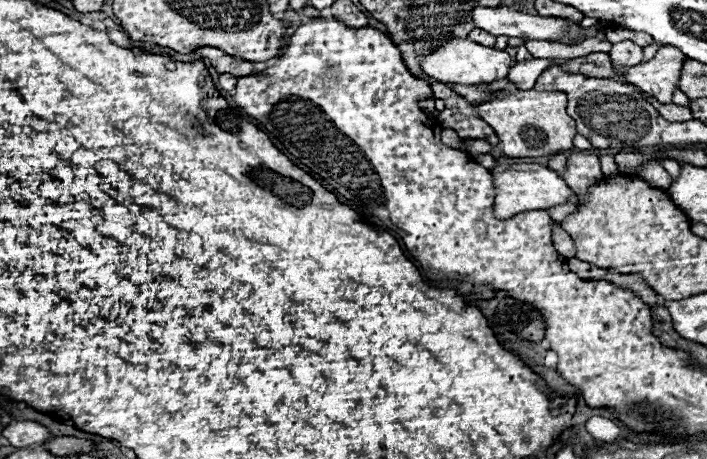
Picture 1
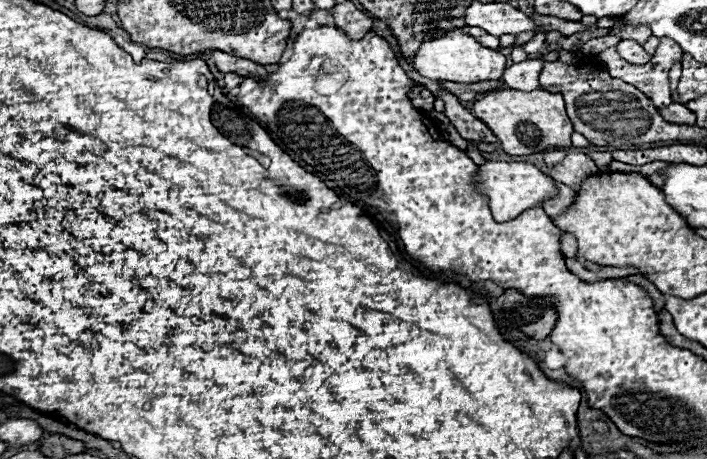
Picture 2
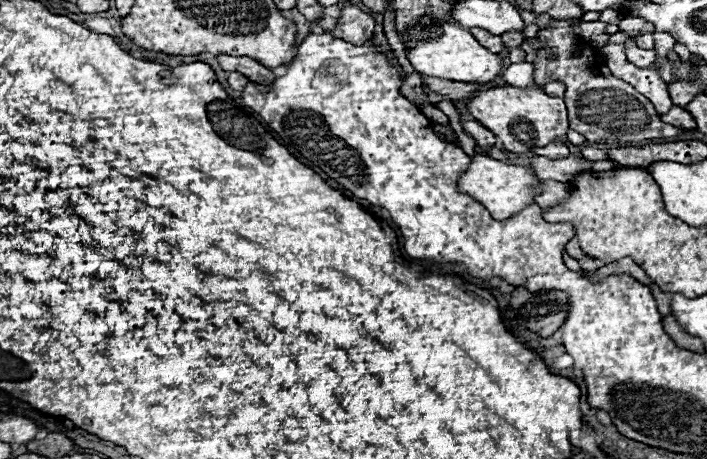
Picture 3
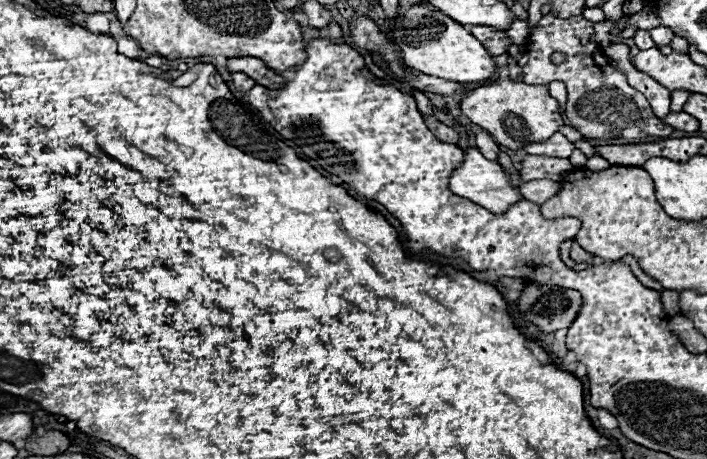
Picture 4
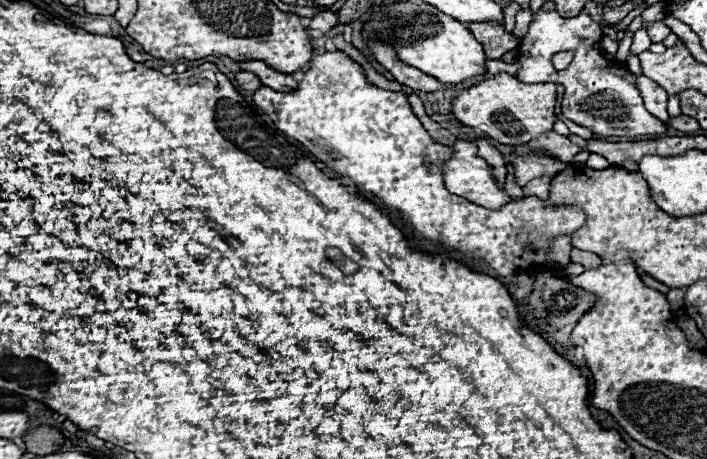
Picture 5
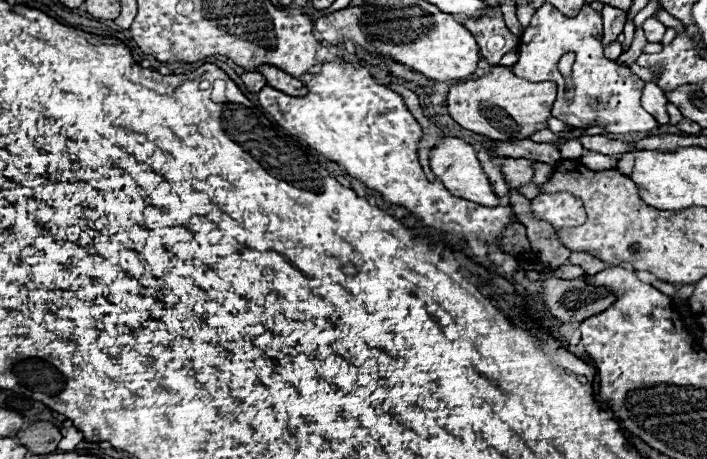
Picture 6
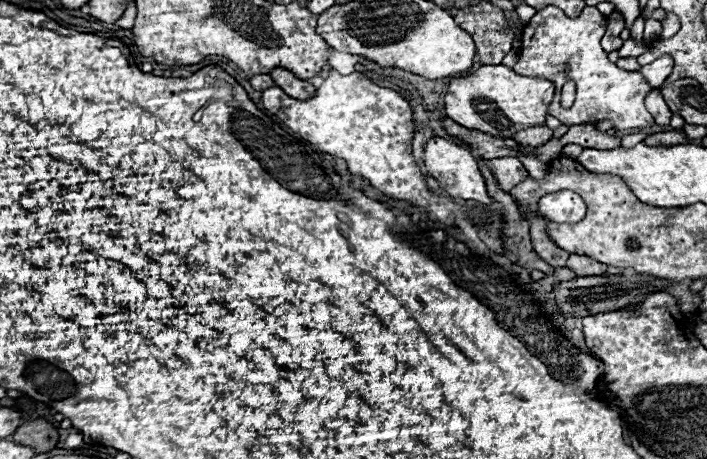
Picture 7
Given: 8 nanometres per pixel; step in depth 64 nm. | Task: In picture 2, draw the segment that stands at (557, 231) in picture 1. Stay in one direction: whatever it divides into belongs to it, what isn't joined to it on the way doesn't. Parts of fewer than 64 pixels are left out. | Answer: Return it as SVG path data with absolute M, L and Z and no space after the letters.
M562 234L560 236L560 252L566 256L566 258L574 258L578 254L578 248L576 248L576 238L572 234Z

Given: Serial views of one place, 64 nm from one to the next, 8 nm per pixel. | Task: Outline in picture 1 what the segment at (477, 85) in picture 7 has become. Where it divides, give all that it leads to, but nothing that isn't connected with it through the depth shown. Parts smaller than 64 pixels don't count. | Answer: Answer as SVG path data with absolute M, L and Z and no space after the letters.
M514 90L478 104L478 116L486 120L504 146L504 154L510 158L536 158L574 150L576 124L566 114L568 98L564 92L536 92Z

